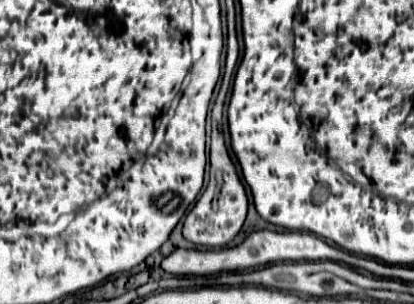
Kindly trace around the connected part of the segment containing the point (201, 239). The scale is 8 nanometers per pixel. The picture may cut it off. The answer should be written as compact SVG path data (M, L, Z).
M218 130L212 132L210 164L212 164L210 182L208 182L204 194L200 196L200 200L196 202L196 206L192 208L192 212L186 216L182 234L192 244L200 244L200 246L208 246L208 248L222 248L222 246L228 246L240 232L240 228L246 220L246 212L248 212L248 196L244 190L244 184L238 178L236 166L228 154L224 136Z

